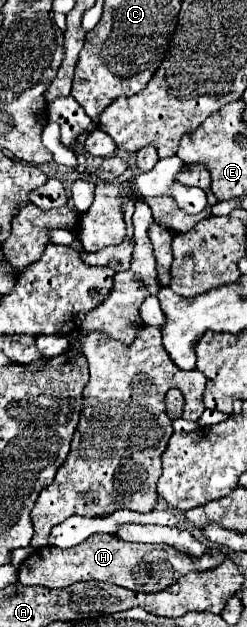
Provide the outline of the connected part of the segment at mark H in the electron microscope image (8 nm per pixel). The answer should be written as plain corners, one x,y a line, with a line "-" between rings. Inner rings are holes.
91,534
81,544
61,550
57,546
39,548
19,566
19,582
25,586
45,586
45,588
65,588
75,582
109,582
123,586
133,592
161,592
167,586
175,584
187,572
207,572
221,566
227,560
227,554
219,548
211,548
205,556
187,556
167,544
133,544
125,542
113,534
-
137,566
149,566
135,570

